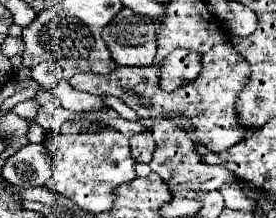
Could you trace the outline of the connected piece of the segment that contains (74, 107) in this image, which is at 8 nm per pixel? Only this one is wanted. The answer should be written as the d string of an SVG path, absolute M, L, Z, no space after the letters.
M61 79L53 93L59 97L59 101L63 103L65 109L71 109L71 111L89 111L89 109L101 109L105 107L103 99L97 97L97 95L89 95L89 93L81 93L77 89L73 89L65 79Z

